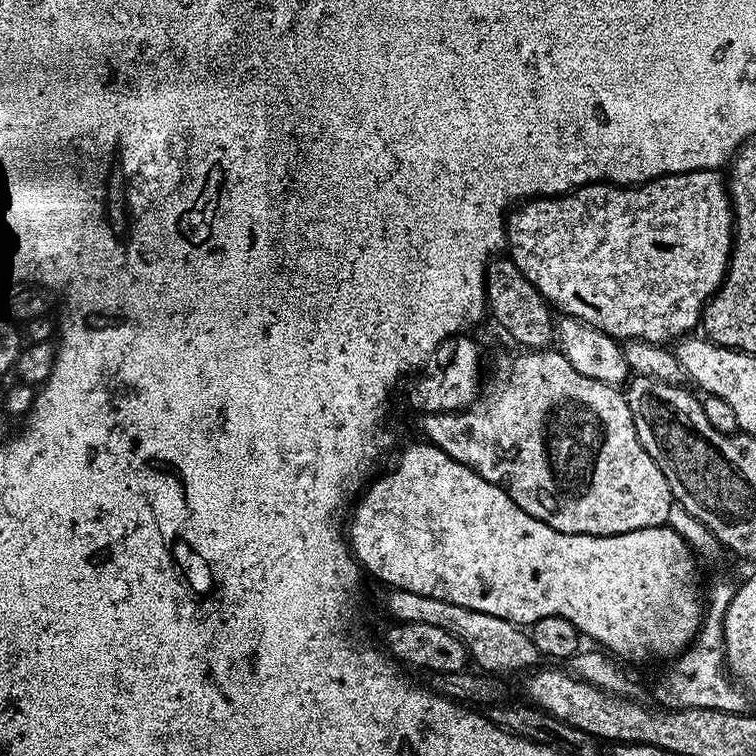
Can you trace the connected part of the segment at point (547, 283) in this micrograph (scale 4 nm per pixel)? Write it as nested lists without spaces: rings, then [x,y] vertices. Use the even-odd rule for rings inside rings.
[[[703,168],[697,172],[660,176],[657,180],[650,180],[647,184],[639,186],[617,186],[603,182],[586,184],[582,188],[577,188],[575,192],[562,196],[533,198],[521,203],[506,221],[506,252],[514,266],[522,270],[524,277],[540,291],[557,313],[573,316],[575,320],[581,320],[582,323],[613,336],[618,342],[643,340],[646,344],[664,346],[669,343],[667,340],[679,341],[701,327],[704,308],[724,283],[724,276],[728,272],[728,262],[732,258],[733,235],[732,198],[728,194],[725,177],[719,171]]]

